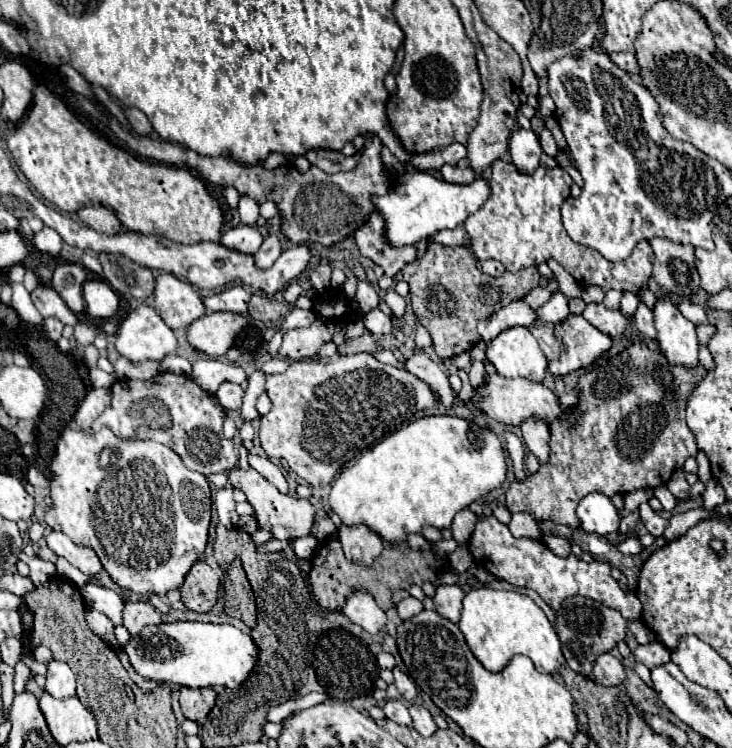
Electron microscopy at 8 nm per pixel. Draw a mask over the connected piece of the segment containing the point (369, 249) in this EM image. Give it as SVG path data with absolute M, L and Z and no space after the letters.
M371 213L369 219L353 233L353 237L361 255L383 267L385 275L389 277L397 275L403 265L411 263L417 253L413 245L407 245L403 249L391 249L391 245L383 241L383 221L379 221L377 213Z

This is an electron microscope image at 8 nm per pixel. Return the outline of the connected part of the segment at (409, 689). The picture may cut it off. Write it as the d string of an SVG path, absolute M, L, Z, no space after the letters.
M393 669L393 675L395 675L395 687L399 689L399 693L403 695L405 701L413 701L417 697L417 687L413 683L413 679L409 675L405 675L401 669Z

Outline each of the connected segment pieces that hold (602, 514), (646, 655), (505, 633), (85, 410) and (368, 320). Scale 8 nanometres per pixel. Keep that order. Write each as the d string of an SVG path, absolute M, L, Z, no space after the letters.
M589 493L577 505L577 517L581 523L581 531L609 535L619 529L619 515L611 499L603 493Z
M651 641L651 643L647 643L647 645L639 645L639 647L633 651L633 655L635 655L637 663L647 665L649 669L653 669L653 667L657 667L657 665L663 665L663 663L667 663L667 661L671 659L669 649L667 649L665 645L661 645L661 643L657 643L657 641Z
M491 587L473 589L463 599L459 629L465 635L471 653L491 673L503 671L515 655L529 657L535 669L541 673L555 673L561 667L559 637L545 613L527 595L519 595L515 591L497 591Z
M91 389L87 397L83 399L81 407L75 413L75 423L79 429L87 431L91 423L103 413L103 409L111 403L111 391L109 389Z
M373 309L365 315L365 329L369 329L375 335L391 335L393 323L385 313L381 313L379 309Z

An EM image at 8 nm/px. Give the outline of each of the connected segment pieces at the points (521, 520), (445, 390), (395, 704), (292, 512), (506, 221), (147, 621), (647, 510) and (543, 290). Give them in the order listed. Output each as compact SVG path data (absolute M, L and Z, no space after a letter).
M511 513L511 523L507 525L515 537L541 537L541 531L537 527L537 521L528 513Z
M423 351L413 353L411 359L407 359L403 363L407 367L409 373L413 373L415 377L419 377L423 383L429 385L429 389L433 391L433 395L437 397L437 401L445 407L451 409L453 401L455 401L455 393L447 381L447 375L441 371L441 367L437 363L433 363Z
M385 701L383 705L383 711L387 715L387 719L399 723L399 725L405 725L405 727L411 727L411 715L407 711L407 707L401 703L401 701Z
M233 467L229 471L229 483L247 495L247 501L255 511L253 517L257 521L257 527L271 531L273 539L285 541L285 539L299 539L299 537L311 535L313 521L315 521L315 507L311 505L309 499L281 495L279 489L273 483L269 483L261 473L257 473L253 467L247 467L247 469Z
M499 159L499 161L495 161L493 169L491 169L491 179L489 181L491 181L491 193L489 193L487 201L483 203L483 207L475 215L471 215L463 227L445 229L445 231L437 233L433 237L433 241L439 241L439 243L451 245L451 247L457 247L457 245L469 247L471 245L471 251L477 259L499 259L505 265L505 269L513 271L513 273L517 273L519 269L529 267L529 265L541 265L551 257L563 269L567 269L575 277L575 281L583 287L585 285L597 285L603 291L619 289L619 291L639 293L647 285L647 281L651 277L651 245L649 245L649 241L639 241L639 245L633 249L629 259L619 261L619 263L611 263L599 251L595 251L591 247L583 247L567 235L567 231L561 223L559 209L561 209L563 201L569 197L569 187L573 185L573 179L561 167L555 167L555 169L537 167L533 175L527 175L527 173L519 173L513 163Z
M147 601L127 603L123 609L123 625L131 635L139 633L145 625L159 625L161 613Z
M643 503L643 505L639 507L639 513L641 513L641 519L643 519L647 531L649 531L653 537L663 535L663 523L665 523L665 527L667 527L667 523L669 523L667 519L659 517L659 515L649 507L649 503Z
M553 279L553 281L547 281L545 287L535 287L531 291L531 297L523 297L523 299L531 309L539 309L555 291L559 291L559 287L557 287L557 281Z

